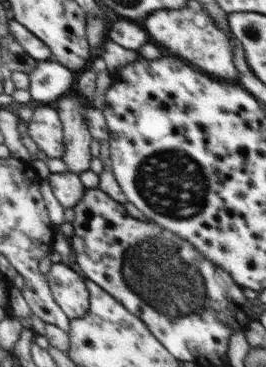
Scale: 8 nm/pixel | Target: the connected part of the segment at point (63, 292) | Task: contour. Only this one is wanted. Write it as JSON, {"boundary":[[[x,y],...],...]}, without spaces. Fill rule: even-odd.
{"boundary":[[[53,263],[46,273],[55,303],[71,319],[78,319],[86,314],[90,306],[90,293],[86,288],[84,277],[68,265]]]}

